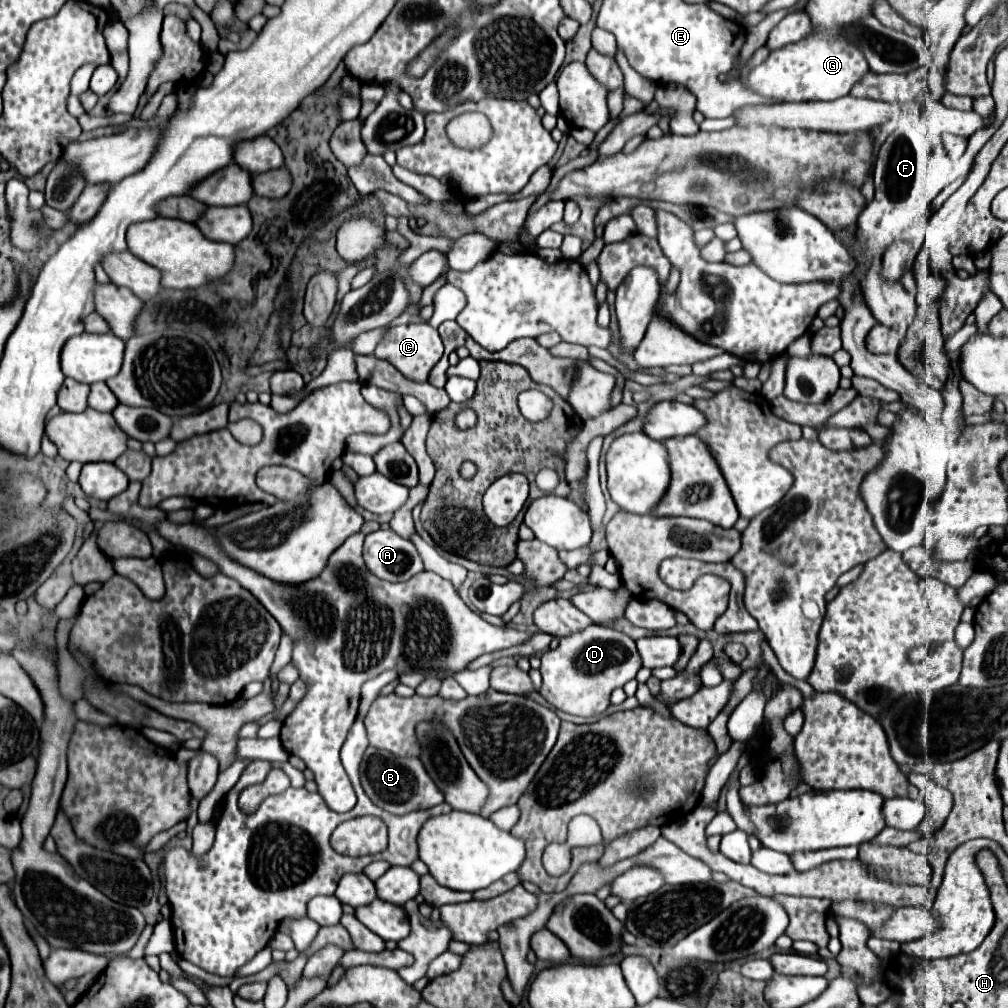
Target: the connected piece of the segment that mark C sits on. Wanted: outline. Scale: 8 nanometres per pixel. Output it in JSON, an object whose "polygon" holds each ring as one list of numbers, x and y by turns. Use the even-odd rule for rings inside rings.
{"polygon":[[426,322,420,324,406,324,406,326,396,326,396,328,388,328,384,338,378,342,374,356,388,360,392,366,396,366,406,378,422,382,428,378,430,370,434,368,434,364,440,360,444,352,442,340,438,336,438,330,430,328]]}

